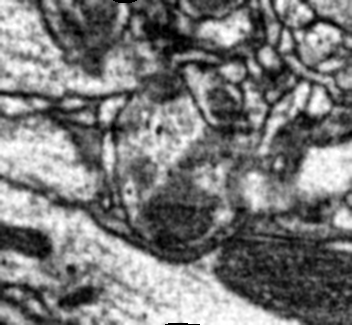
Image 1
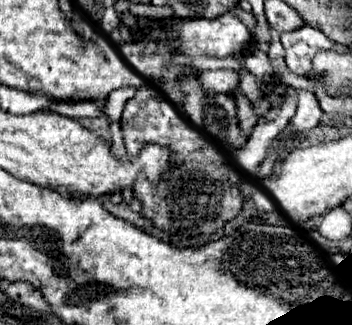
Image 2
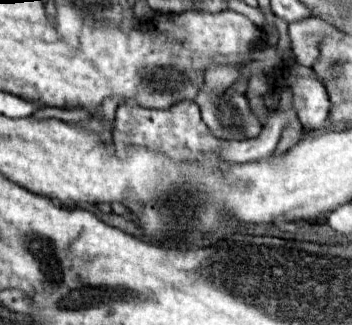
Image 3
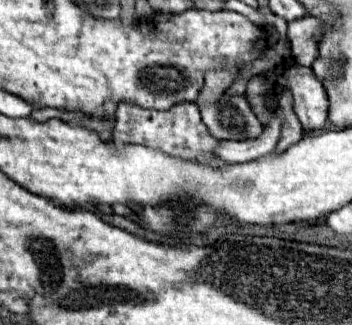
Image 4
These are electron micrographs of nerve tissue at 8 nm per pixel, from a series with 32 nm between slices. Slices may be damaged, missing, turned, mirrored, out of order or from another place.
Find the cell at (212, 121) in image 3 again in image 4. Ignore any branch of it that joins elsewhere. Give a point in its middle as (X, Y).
(230, 118)

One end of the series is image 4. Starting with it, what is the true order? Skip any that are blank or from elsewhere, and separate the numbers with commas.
4, 3, 2, 1

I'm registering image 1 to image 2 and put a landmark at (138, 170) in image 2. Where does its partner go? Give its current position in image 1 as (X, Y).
(126, 179)

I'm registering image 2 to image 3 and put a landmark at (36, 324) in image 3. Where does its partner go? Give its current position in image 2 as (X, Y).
(42, 319)

